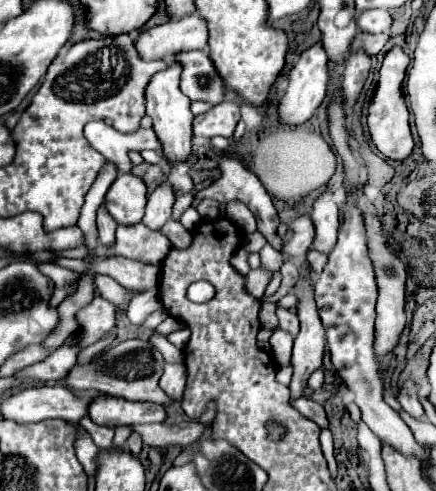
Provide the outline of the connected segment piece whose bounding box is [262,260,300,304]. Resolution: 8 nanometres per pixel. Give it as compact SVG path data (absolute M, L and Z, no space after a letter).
M286 260L286 262L282 264L282 268L280 268L280 274L282 274L282 284L280 284L280 288L276 290L276 294L264 296L262 302L274 302L274 304L276 304L282 296L286 296L288 292L292 292L292 288L296 286L296 282L298 282L298 278L300 278L300 268L298 268L298 264L294 264L292 260Z

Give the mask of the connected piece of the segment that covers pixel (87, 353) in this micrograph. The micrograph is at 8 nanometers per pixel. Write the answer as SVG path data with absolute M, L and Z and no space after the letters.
M112 336L112 338L106 338L106 340L100 340L100 342L96 342L93 346L84 348L78 355L77 363L88 364L88 362L90 362L94 356L98 355L98 352L102 352L112 340L114 340L114 336Z

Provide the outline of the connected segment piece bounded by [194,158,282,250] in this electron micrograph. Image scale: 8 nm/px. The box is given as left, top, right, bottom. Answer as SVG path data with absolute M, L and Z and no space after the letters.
M222 158L220 160L220 170L222 170L222 176L220 180L216 180L216 184L212 186L206 186L204 190L200 190L196 196L194 196L194 204L202 202L204 198L214 198L218 202L230 202L230 200L240 200L244 202L256 216L256 222L258 222L258 230L266 236L268 244L272 244L276 250L282 248L282 238L276 236L276 228L280 226L280 220L278 220L278 214L276 214L276 208L272 204L272 198L266 194L264 186L258 182L258 178L246 170L238 160L232 160L232 158Z

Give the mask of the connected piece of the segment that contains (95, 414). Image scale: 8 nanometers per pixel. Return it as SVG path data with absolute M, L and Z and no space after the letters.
M100 396L90 404L92 422L108 428L136 426L150 422L164 422L166 410L162 404L152 402L130 402L116 396Z

